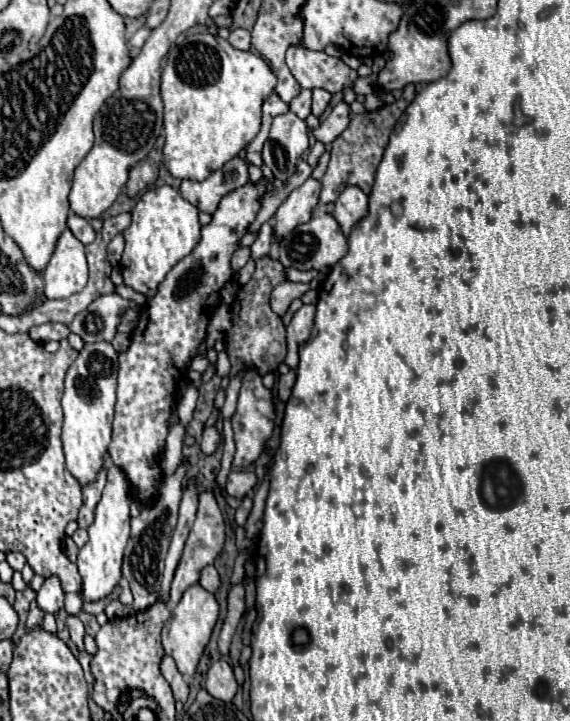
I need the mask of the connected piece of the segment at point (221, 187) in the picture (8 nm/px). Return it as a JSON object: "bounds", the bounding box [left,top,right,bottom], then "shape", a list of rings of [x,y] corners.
{"bounds":[180,157,248,213],"shape":[[[234,157],[218,171],[212,171],[210,177],[204,181],[184,179],[180,185],[180,193],[200,211],[214,213],[222,197],[226,197],[230,191],[238,187],[244,187],[248,181],[248,163],[242,157]]]}

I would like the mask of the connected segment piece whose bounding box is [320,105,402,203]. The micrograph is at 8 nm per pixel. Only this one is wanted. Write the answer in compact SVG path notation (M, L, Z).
M384 105L378 111L368 111L368 113L362 113L362 115L354 115L354 113L350 115L350 125L334 141L332 159L328 163L328 169L326 169L324 177L320 179L320 183L322 183L320 201L322 203L336 201L336 197L348 185L358 185L358 187L364 189L364 193L370 193L370 187L374 183L376 167L378 167L380 159L382 159L382 153L384 153L386 143L388 143L388 135L394 129L400 113L402 111L394 111L392 105Z

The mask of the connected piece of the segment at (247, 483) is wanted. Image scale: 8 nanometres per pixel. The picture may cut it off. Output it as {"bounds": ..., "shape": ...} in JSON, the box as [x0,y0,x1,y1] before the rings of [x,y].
{"bounds":[226,471,256,499],"shape":[[[230,471],[226,481],[226,493],[242,499],[256,485],[256,475],[250,471]]]}

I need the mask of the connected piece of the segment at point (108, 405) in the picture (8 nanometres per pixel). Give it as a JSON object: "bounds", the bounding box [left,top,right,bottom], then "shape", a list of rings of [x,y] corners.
{"bounds":[62,341,118,485],"shape":[[[106,341],[86,343],[84,349],[78,353],[78,359],[66,373],[66,389],[62,397],[62,445],[66,455],[66,467],[80,481],[80,485],[86,485],[88,481],[92,481],[92,477],[96,477],[102,465],[102,455],[110,445],[116,403],[116,377],[118,353]]]}

